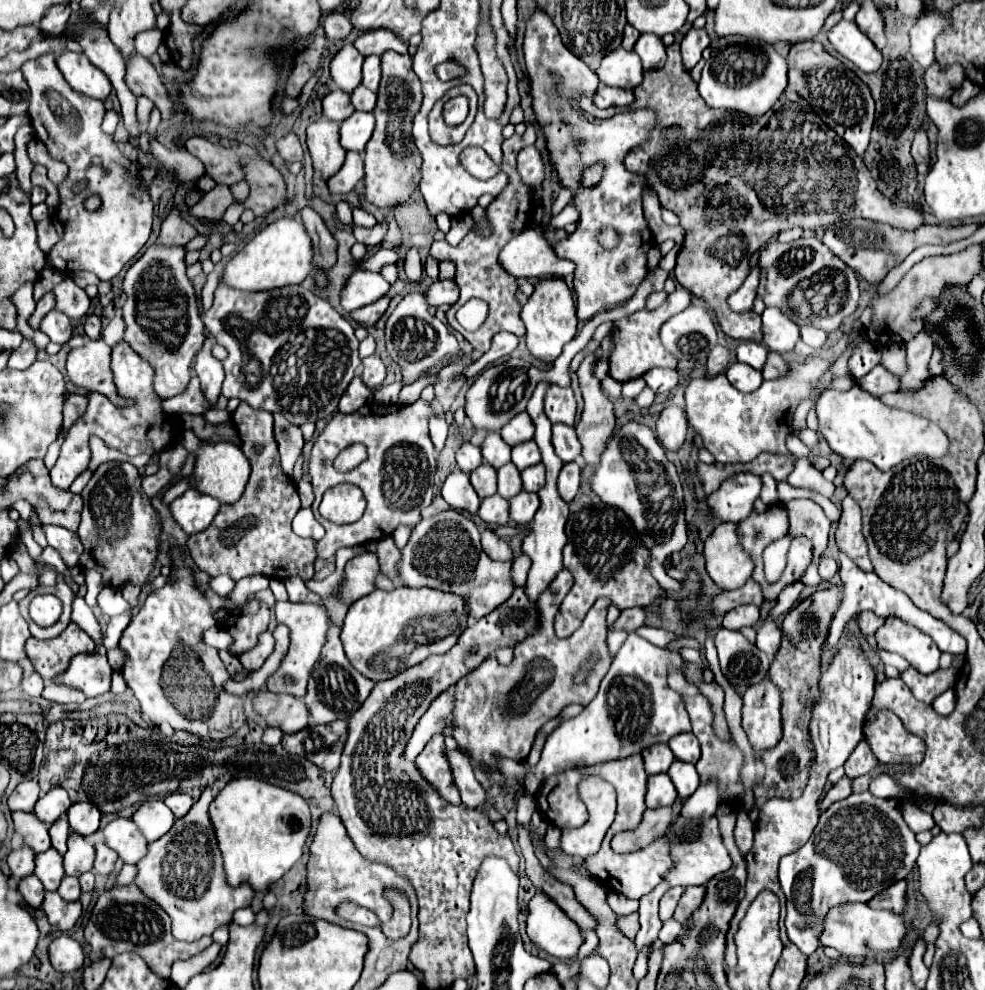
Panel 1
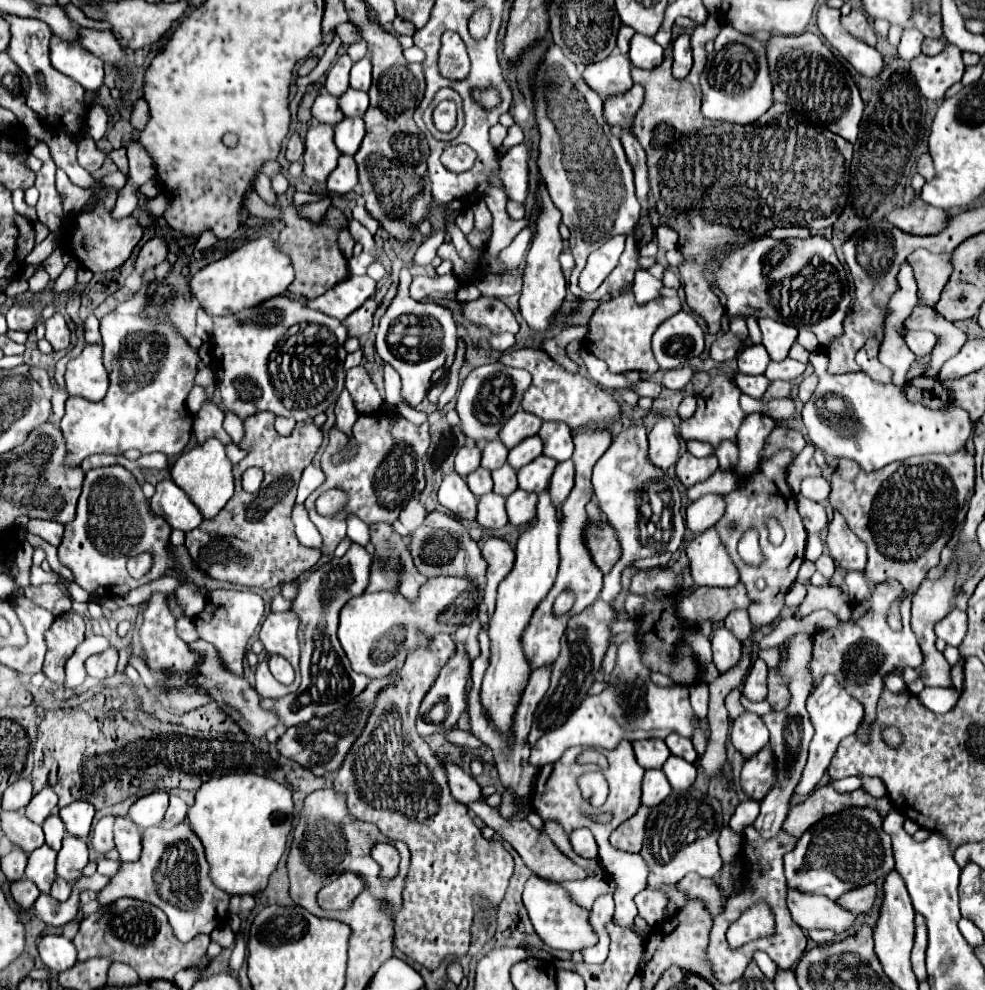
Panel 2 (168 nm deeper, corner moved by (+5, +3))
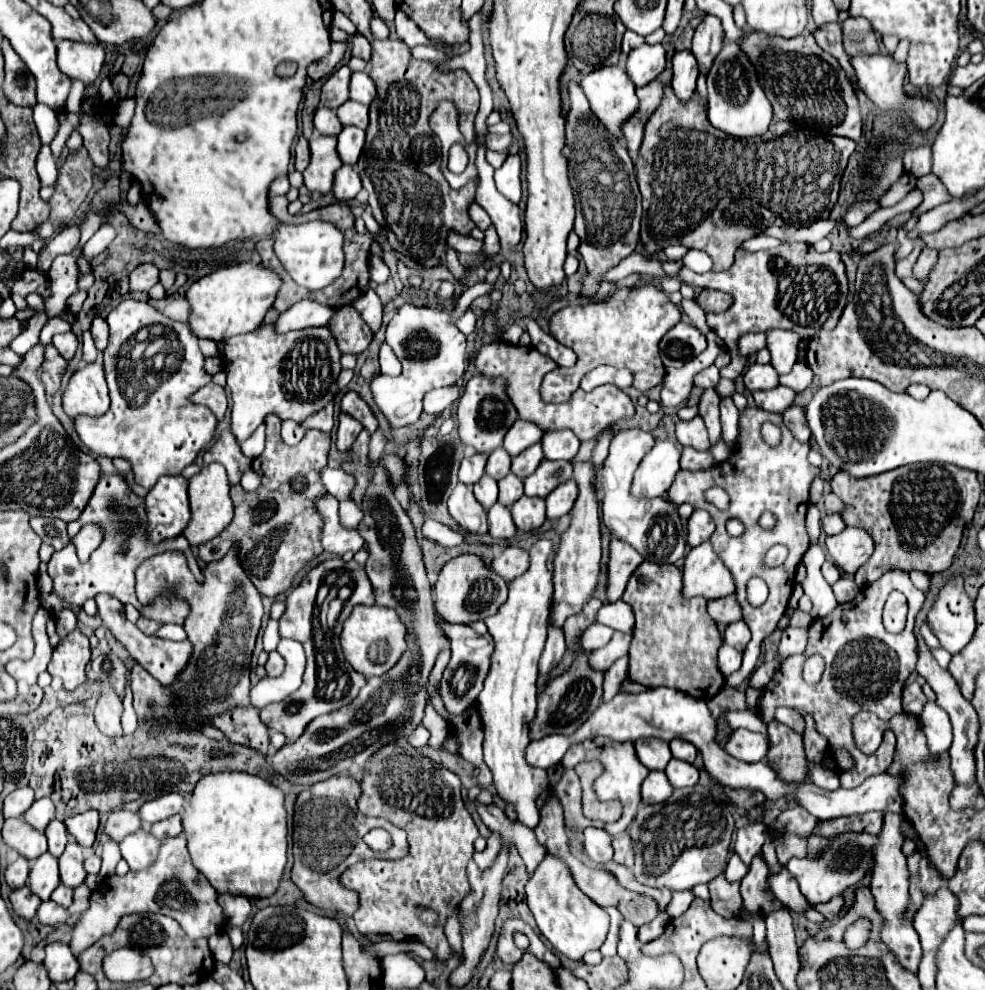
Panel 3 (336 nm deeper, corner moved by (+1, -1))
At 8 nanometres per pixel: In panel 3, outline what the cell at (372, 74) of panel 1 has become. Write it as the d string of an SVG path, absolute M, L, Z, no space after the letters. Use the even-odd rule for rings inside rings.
M354 73L350 79L350 99L370 105L374 97L376 97L376 87L374 87L374 81L370 79L370 75Z

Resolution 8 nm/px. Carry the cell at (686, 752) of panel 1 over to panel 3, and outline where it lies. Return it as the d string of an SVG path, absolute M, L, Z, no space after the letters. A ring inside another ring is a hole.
M672 739L670 749L672 749L674 759L682 759L688 763L694 763L694 759L696 759L696 747L684 739Z

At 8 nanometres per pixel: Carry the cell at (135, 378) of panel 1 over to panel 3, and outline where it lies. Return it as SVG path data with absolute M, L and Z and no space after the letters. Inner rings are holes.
M136 299L120 301L120 305L110 311L106 321L110 325L110 343L104 351L104 373L110 387L112 405L104 417L78 417L76 431L82 443L94 455L110 459L122 457L130 461L134 481L150 489L162 475L180 475L186 465L194 463L202 447L206 447L212 441L218 419L206 405L194 405L188 401L188 397L194 391L212 381L212 375L204 369L204 355L200 353L198 339L192 335L188 323L172 321L148 303Z

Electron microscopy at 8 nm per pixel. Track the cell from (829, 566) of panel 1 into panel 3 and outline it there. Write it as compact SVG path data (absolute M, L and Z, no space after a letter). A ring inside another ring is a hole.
M828 557L826 559L826 563L822 565L822 573L824 573L824 579L830 583L830 585L834 585L840 577L842 577L842 573L840 573L840 569L834 565L834 561Z

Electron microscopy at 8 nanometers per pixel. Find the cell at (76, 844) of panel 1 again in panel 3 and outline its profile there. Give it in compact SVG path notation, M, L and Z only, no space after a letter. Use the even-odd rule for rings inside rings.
M68 841L64 853L60 855L60 877L66 887L78 887L84 883L86 871L82 863L84 863L82 847L76 841Z

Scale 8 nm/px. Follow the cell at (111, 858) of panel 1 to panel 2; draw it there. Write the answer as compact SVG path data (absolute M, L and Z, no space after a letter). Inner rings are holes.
M102 817L102 819L96 823L96 827L94 827L92 847L94 847L100 855L106 855L110 849L114 849L112 825L114 825L114 817Z

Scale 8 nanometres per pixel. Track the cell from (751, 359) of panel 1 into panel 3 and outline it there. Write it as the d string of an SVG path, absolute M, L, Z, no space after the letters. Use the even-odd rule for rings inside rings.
M752 363L744 371L744 385L750 391L760 389L774 389L778 385L778 373L772 369L772 365L758 365Z

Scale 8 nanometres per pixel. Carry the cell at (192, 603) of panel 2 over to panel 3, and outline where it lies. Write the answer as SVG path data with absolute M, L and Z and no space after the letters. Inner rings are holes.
M110 475L110 477L100 477L94 495L90 499L90 503L86 505L86 509L82 511L82 515L68 523L68 537L72 539L82 525L86 523L102 523L102 527L106 527L106 537L102 541L102 545L90 555L90 559L86 563L82 563L76 555L76 549L72 543L68 543L64 549L56 551L48 563L48 575L54 581L54 593L60 597L60 601L64 601L66 607L78 609L82 607L82 603L90 597L94 597L96 593L110 593L116 599L120 599L122 603L132 603L142 617L148 617L152 621L158 623L176 623L182 625L184 619L190 613L190 605L184 601L176 601L176 599L164 599L158 601L154 607L142 607L136 599L134 593L134 573L138 569L138 565L142 561L146 561L152 555L164 553L164 551L182 551L188 559L188 567L194 573L196 581L202 583L204 575L202 569L196 563L196 557L192 553L190 543L186 541L186 537L174 537L168 541L162 541L160 545L148 545L146 543L146 511L144 511L144 501L140 497L136 497L128 483L120 477L120 475Z

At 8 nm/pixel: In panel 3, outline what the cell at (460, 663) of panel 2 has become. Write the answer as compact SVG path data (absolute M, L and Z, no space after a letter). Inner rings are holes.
M436 615L439 625L442 625L444 633L450 637L452 641L452 659L448 663L448 667L444 669L444 677L442 677L442 699L444 699L444 707L450 713L462 713L468 705L472 705L476 701L476 697L482 691L482 683L488 675L490 669L490 657L492 657L492 649L494 649L494 641L492 635L478 635L476 631L472 631L466 625L448 625L446 621Z

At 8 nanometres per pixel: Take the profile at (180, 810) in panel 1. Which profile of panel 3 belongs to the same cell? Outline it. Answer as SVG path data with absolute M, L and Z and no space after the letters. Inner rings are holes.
M174 815L170 819L164 819L160 823L154 823L150 827L150 833L156 837L156 839L164 839L164 837L176 837L182 833L182 817L180 815Z

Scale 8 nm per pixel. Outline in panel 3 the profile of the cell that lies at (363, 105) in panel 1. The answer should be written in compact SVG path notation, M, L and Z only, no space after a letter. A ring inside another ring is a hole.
M348 99L346 103L342 103L338 107L336 115L344 127L348 127L348 125L356 125L360 129L368 127L368 105L364 105L364 103L356 103L356 101Z

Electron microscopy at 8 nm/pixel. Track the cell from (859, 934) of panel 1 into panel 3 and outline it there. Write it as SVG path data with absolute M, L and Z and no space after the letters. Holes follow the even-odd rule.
M784 865L780 873L768 873L768 887L776 895L776 899L780 899L788 909L794 909L800 915L804 913L806 907L810 907L798 889L798 881L788 873Z

